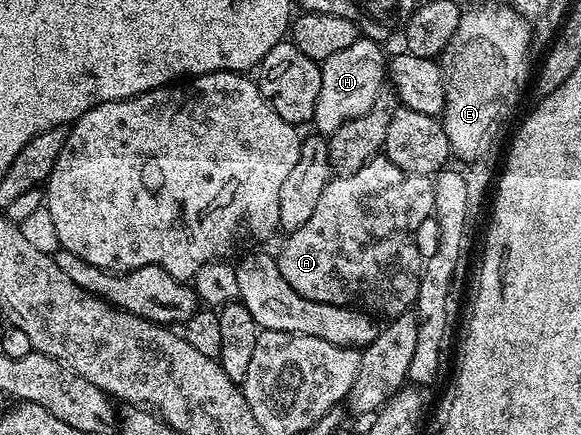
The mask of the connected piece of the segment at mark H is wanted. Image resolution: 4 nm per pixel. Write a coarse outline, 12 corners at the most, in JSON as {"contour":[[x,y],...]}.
{"contour":[[375,40],[322,61],[311,118],[330,134],[374,106],[386,80]]}

